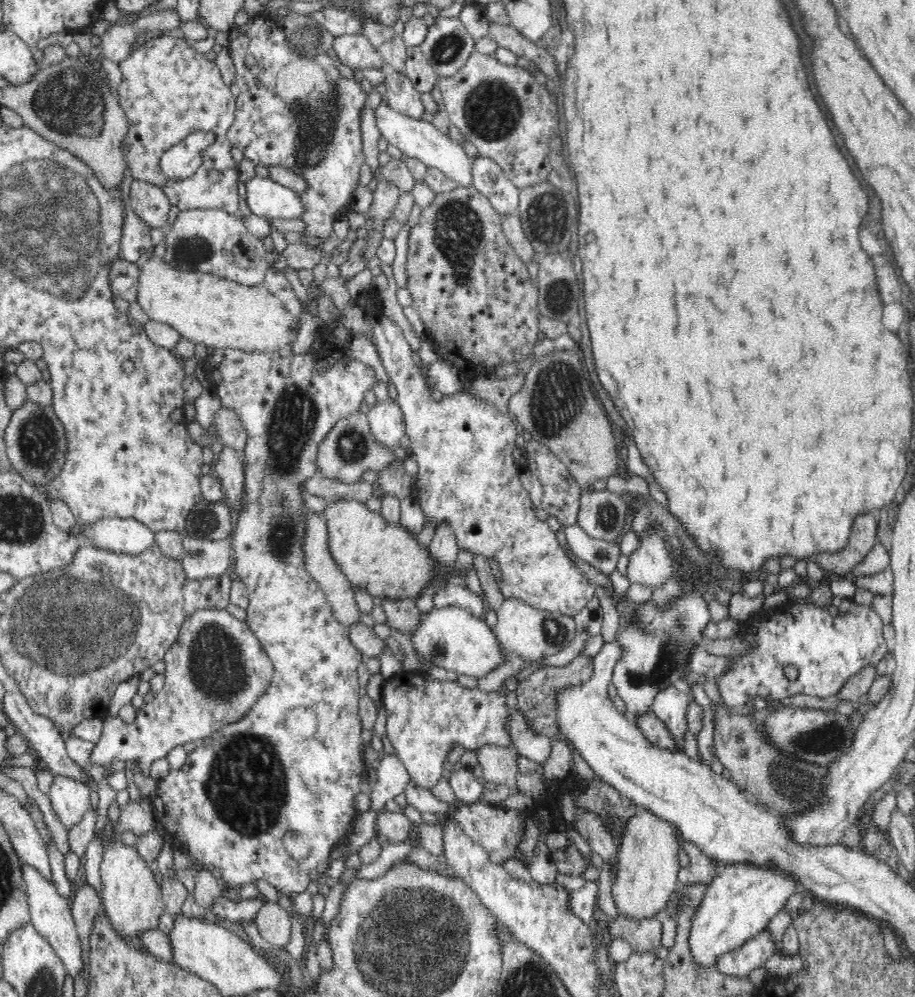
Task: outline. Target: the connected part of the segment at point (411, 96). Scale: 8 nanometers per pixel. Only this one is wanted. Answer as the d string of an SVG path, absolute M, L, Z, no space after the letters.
M388 70L385 76L385 96L390 107L399 113L416 120L423 115L424 107L420 93L414 88L413 82L398 70Z

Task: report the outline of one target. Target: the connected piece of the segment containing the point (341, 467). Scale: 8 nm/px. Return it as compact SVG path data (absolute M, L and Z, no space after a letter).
M358 410L338 421L318 445L316 466L318 472L328 478L333 478L343 483L358 482L364 472L372 470L376 474L388 468L392 462L396 462L392 447L378 444L370 431L370 423L367 414Z

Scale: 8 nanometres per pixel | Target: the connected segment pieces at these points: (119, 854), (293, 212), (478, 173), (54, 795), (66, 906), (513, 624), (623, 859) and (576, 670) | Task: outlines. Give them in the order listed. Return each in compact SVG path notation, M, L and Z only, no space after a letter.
M121 841L107 844L99 868L101 874L101 902L108 926L126 942L131 936L139 936L147 930L156 929L165 902L160 886L146 860L140 857L137 848L126 846Z
M253 177L247 182L246 204L252 214L264 218L299 218L305 211L299 193L270 178Z
M491 158L472 159L473 184L485 194L499 216L519 212L519 188L509 180L502 167Z
M54 775L50 788L51 804L67 830L82 820L82 815L95 802L94 794L87 784L74 778Z
M20 861L22 878L27 889L28 904L30 909L30 923L42 935L61 958L64 968L70 977L75 981L75 976L83 969L81 940L71 915L71 903L69 899L59 894L54 883L50 883L42 873Z
M505 598L497 611L497 622L493 631L505 648L505 652L518 655L522 660L537 661L568 648L576 636L576 625L572 617L562 613L540 610L526 604L522 599Z
M637 807L636 814L629 818L625 833L622 837L619 862L617 867L618 878L613 880L611 892L618 908L618 914L632 919L647 919L658 913L666 912L667 902L678 888L677 874L680 870L679 851L682 849L682 838L675 826L644 807Z
M578 655L573 661L561 667L545 666L526 676L519 682L517 689L517 704L523 712L527 722L531 725L533 732L545 735L551 740L560 738L561 730L557 720L556 694L564 690L566 686L578 686L592 678L593 656Z

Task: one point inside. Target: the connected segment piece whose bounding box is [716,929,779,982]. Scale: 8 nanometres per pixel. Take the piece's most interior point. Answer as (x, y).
(753, 954)

